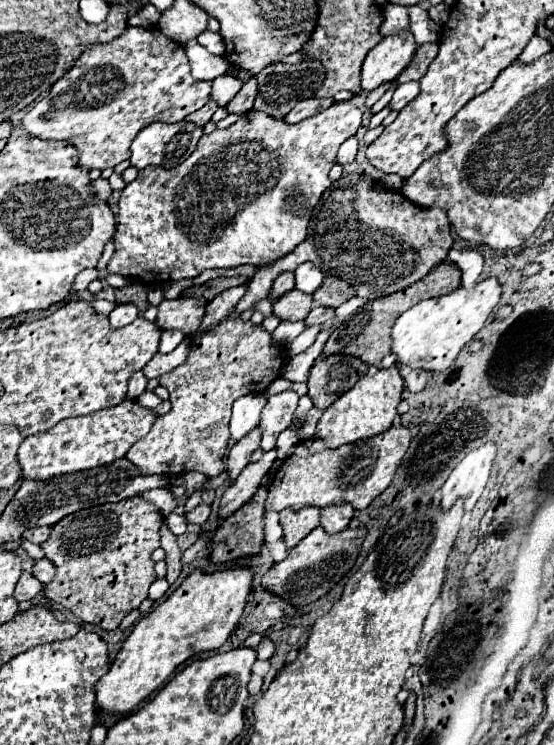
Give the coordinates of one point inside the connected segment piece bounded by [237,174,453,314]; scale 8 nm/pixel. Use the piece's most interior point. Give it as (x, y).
(410, 241)

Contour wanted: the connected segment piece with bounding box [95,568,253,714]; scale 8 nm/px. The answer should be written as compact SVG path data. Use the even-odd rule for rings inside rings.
M251 568L223 570L215 574L195 570L187 576L165 602L135 624L127 640L121 644L109 672L95 686L95 706L107 714L127 714L167 682L173 670L191 656L221 648L243 614L251 592L251 580Z

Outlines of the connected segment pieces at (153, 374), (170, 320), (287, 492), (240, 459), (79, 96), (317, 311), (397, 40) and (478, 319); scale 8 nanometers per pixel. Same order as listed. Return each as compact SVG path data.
M183 340L183 342L179 344L179 348L175 348L175 350L169 352L169 354L161 354L161 352L157 352L157 354L145 364L145 368L143 368L145 378L147 378L147 380L151 380L151 378L159 378L159 376L171 372L171 370L173 370L175 366L179 366L181 362L185 362L189 344L191 344L189 340Z
M177 298L159 304L157 326L161 330L183 330L187 336L199 328L207 302L203 298Z
M391 426L387 432L375 438L345 444L341 448L325 448L321 439L310 438L301 442L293 456L289 456L277 470L269 496L265 502L267 510L281 512L285 508L325 508L351 504L355 510L365 510L393 480L397 466L403 460L411 442L411 434L405 426Z
M255 426L237 444L233 444L229 458L227 458L227 472L229 472L231 480L235 480L237 474L247 466L247 460L259 448L259 442L261 442L261 428Z
M129 26L119 38L115 38L115 40L111 40L111 42L107 42L107 44L89 46L89 48L77 58L75 66L73 66L71 70L67 70L65 76L59 78L59 80L53 84L53 90L25 114L25 118L23 118L23 128L25 128L31 136L35 136L35 138L43 138L43 140L69 140L69 142L73 142L73 146L79 150L79 158L81 158L81 166L83 166L83 168L99 168L99 170L105 170L105 168L113 168L113 166L117 166L119 162L123 162L123 160L129 158L129 154L131 154L129 146L131 146L133 138L135 138L145 126L149 126L149 124L153 124L153 122L181 122L181 120L183 120L185 116L189 116L191 112L197 112L199 108L203 108L203 106L209 102L209 98L211 98L211 82L195 80L195 78L191 76L191 66L189 66L187 54L185 54L185 50L183 50L181 44L171 42L171 40L169 40L165 34L161 34L157 28L133 28L133 26Z
M315 306L315 308L309 312L309 316L305 318L305 324L307 324L307 326L319 326L319 324L329 322L333 316L335 316L335 314L333 314L331 308L323 308L323 306L319 308L319 306Z
M399 32L395 36L383 38L383 42L379 42L379 46L375 46L363 62L363 92L371 92L385 82L397 80L397 76L409 66L415 50L417 44L411 32Z
M487 278L473 288L457 288L451 294L429 298L407 312L401 314L401 318L395 322L391 338L393 346L391 352L397 356L397 360L409 368L421 368L429 372L441 372L455 362L461 348L483 328L487 316L493 312L501 298L501 286L495 278Z

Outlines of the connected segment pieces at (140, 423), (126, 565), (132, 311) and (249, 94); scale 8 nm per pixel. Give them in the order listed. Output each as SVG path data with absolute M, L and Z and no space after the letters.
M125 398L115 408L99 410L95 414L87 414L87 416L79 416L79 418L67 418L67 420L59 422L59 426L43 432L43 434L27 436L17 454L19 464L23 468L21 480L25 480L25 478L43 480L43 478L59 476L59 474L89 470L89 468L95 468L101 464L109 464L117 458L125 458L129 448L139 438L149 434L155 418L157 416L149 408L143 408L135 400Z
M133 496L115 504L95 506L91 510L81 510L79 514L69 514L53 526L51 538L41 544L45 556L57 568L55 582L51 582L51 586L45 586L45 596L71 610L83 622L97 624L103 630L117 630L121 620L131 610L141 606L141 602L147 598L149 586L157 580L153 570L155 562L151 560L151 554L155 548L159 548L161 522L163 516L157 506L141 496Z
M125 304L125 306L117 306L111 314L109 314L109 322L113 328L121 328L131 324L135 318L139 316L139 310L135 304Z
M245 82L243 88L239 90L239 94L227 104L227 110L235 112L235 114L245 114L245 112L249 112L253 108L255 96L257 96L255 82Z

